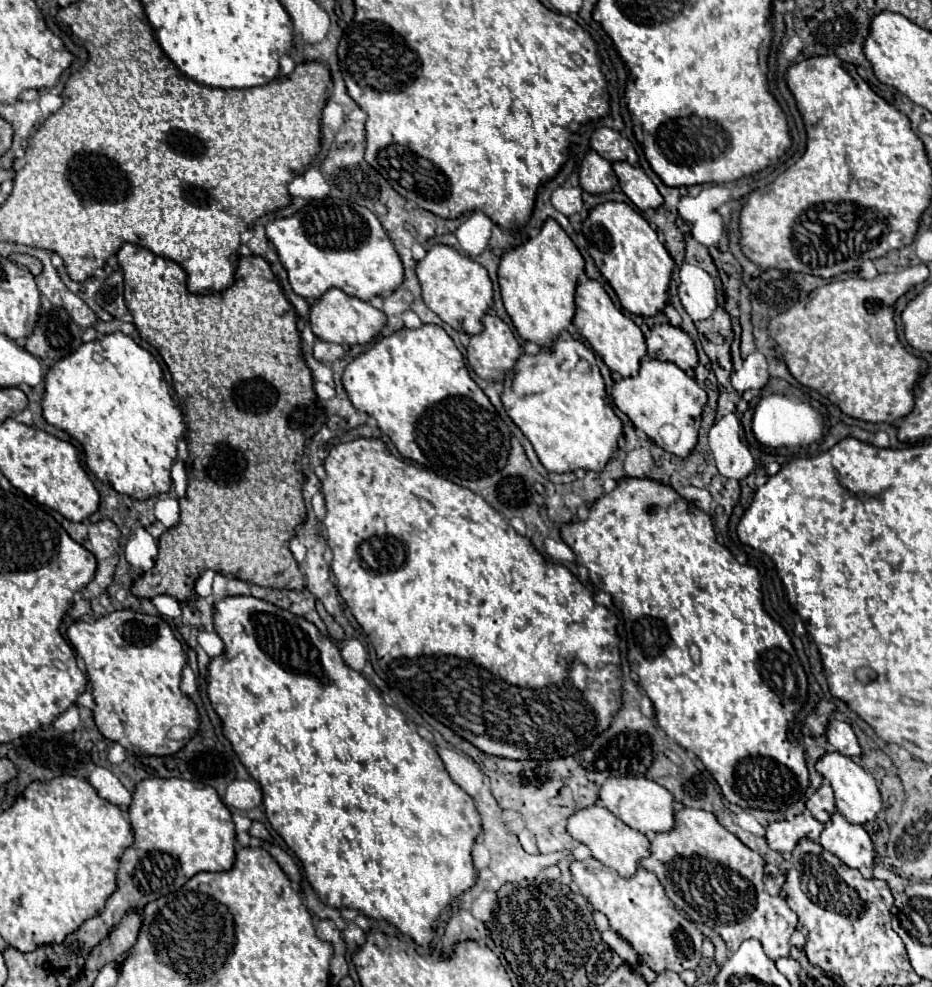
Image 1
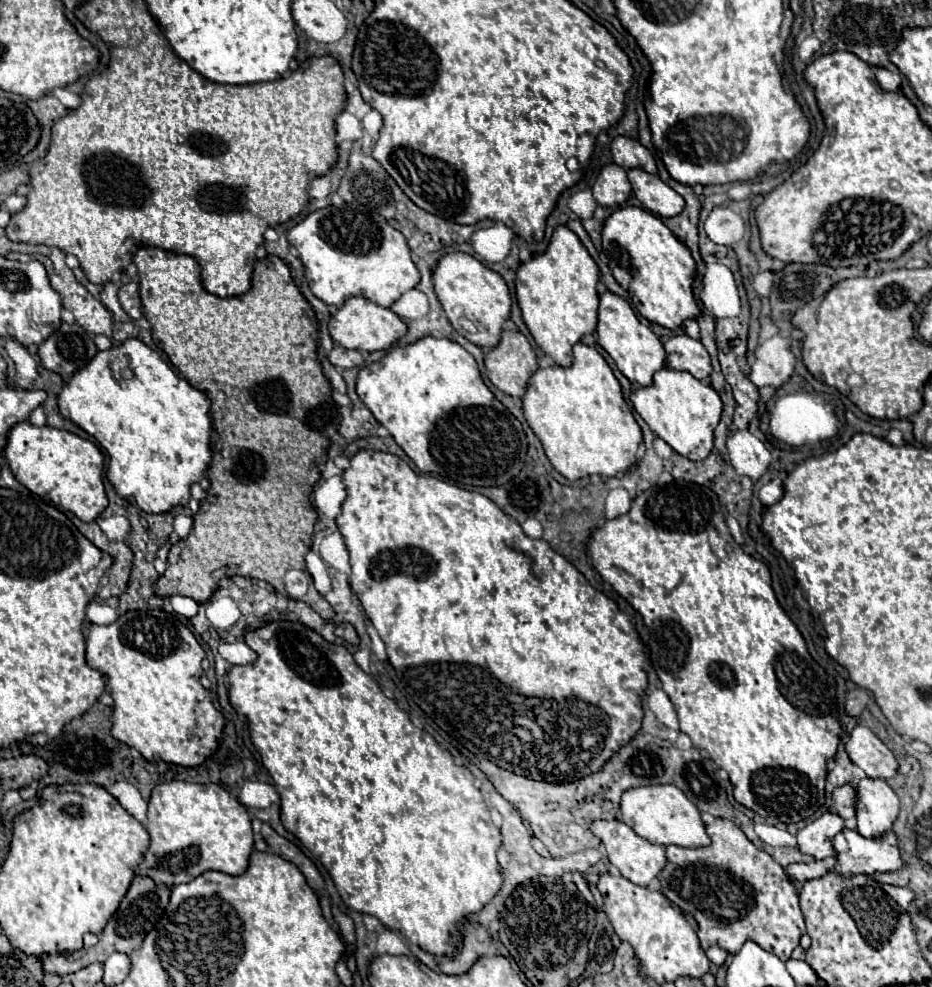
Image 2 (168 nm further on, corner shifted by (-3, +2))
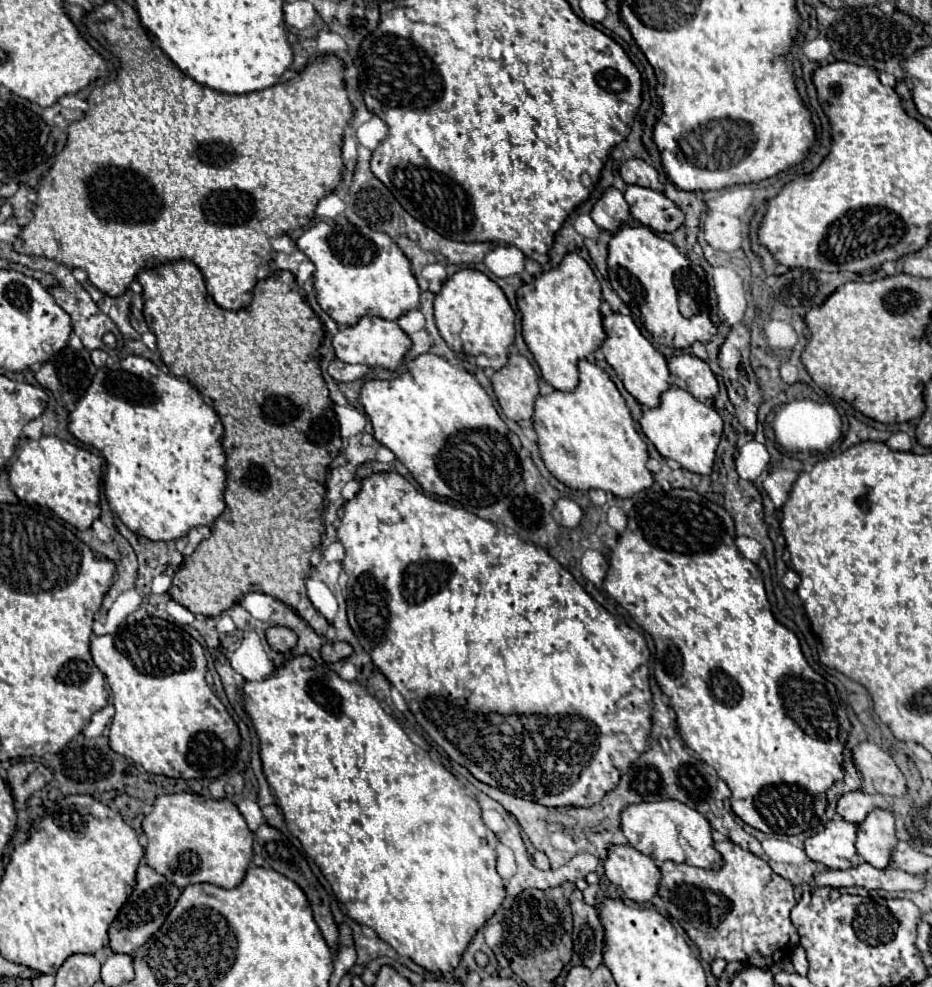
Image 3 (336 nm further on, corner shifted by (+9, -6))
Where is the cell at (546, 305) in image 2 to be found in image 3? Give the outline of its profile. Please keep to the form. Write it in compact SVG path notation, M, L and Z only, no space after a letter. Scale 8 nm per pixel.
M567 252L559 266L539 274L531 284L523 284L517 290L523 340L535 356L545 382L553 388L573 390L577 384L577 364L603 344L601 300L601 286L593 270L573 252Z

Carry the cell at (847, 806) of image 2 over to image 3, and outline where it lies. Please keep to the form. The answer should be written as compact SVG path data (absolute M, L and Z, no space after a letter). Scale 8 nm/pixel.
M855 790L855 792L847 792L843 794L839 800L837 800L837 814L847 820L847 822L853 822L853 824L859 824L863 822L863 818L867 816L869 810L873 808L887 808L887 800L883 796L877 796L877 794L865 794L861 790Z

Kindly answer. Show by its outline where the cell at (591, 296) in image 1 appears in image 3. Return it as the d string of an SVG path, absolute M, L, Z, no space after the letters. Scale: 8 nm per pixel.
M609 314L603 316L603 330L605 342L601 344L601 352L607 364L615 370L617 378L625 386L625 390L647 408L659 404L659 396L669 388L669 370L665 358L651 346L651 342L639 332L631 316L623 314Z

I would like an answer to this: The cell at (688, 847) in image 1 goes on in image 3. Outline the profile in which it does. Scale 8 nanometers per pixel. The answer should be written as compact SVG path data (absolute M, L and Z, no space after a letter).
M731 840L715 842L715 848L719 848L719 854L723 858L723 866L719 870L705 870L669 860L663 862L659 868L661 882L657 896L663 900L671 918L675 918L681 924L681 928L687 932L687 936L697 944L699 954L705 962L711 962L713 958L723 958L727 962L745 960L759 968L773 968L783 958L791 956L799 944L797 928L789 920L789 912L795 906L793 888L787 880L775 874L765 860L751 854L749 850L739 848Z

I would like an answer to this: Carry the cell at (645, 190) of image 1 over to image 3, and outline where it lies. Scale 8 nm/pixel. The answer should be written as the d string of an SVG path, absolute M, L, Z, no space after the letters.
M627 184L625 200L633 202L629 206L631 216L655 232L675 232L685 220L683 212L669 198L651 188Z

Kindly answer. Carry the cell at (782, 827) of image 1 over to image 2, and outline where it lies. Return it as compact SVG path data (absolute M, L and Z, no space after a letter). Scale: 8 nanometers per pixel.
M825 812L821 818L799 830L797 834L799 850L817 860L837 856L833 848L833 838L841 830L845 830L845 820L835 812Z

